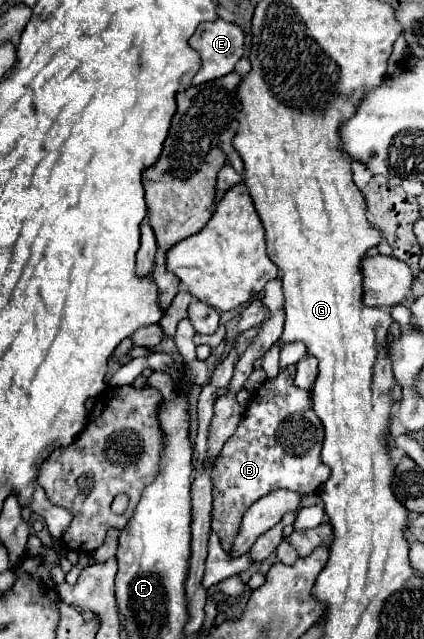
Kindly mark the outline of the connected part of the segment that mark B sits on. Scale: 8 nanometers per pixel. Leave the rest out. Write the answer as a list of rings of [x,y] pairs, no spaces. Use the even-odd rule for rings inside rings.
[[[295,365],[279,371],[275,379],[267,379],[253,399],[211,469],[213,511],[211,529],[219,535],[221,547],[229,551],[239,531],[243,513],[273,489],[289,489],[295,493],[317,493],[329,479],[329,467],[321,461],[323,425],[313,411],[307,391],[295,387]]]

